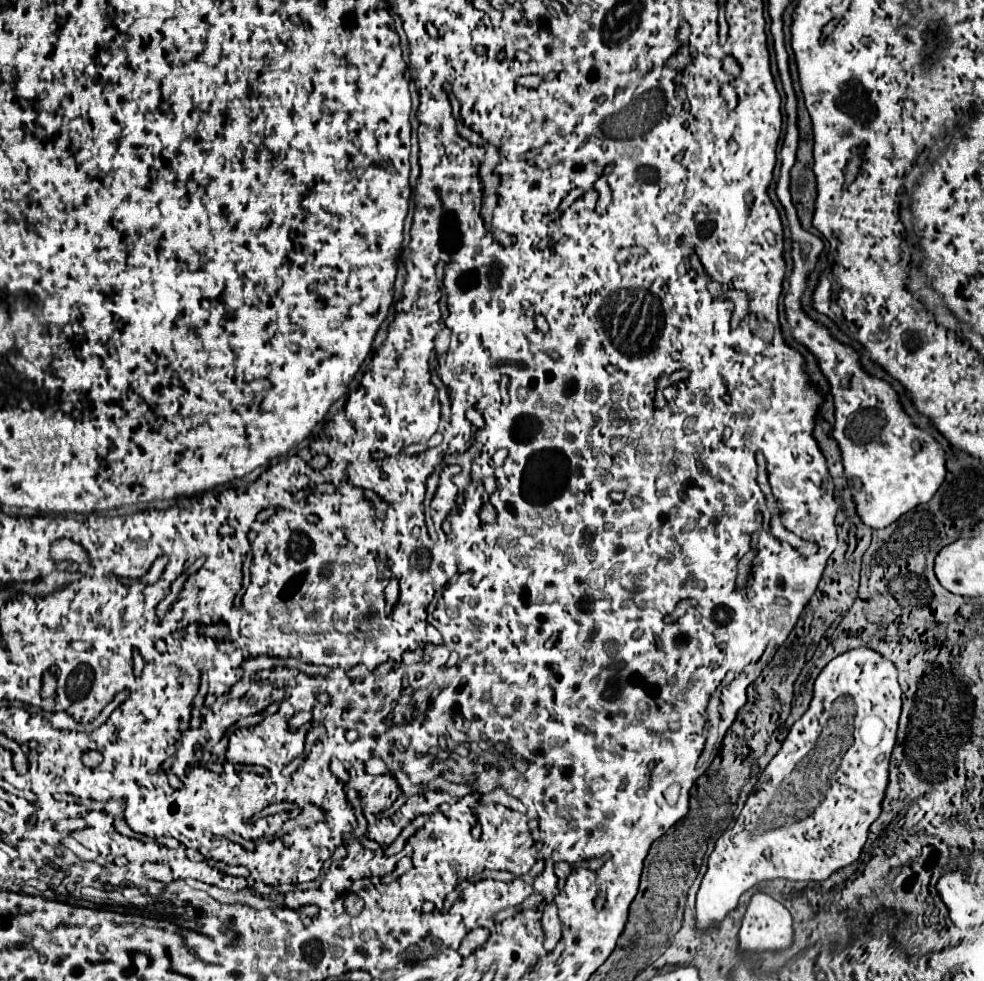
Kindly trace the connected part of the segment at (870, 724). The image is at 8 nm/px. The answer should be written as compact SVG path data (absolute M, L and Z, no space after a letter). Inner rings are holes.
M867 646L847 650L833 658L817 676L813 700L807 712L791 726L781 750L761 772L755 790L733 828L725 830L709 856L707 872L695 900L695 934L709 934L737 906L743 892L763 880L811 880L823 882L835 870L849 866L861 854L869 826L881 812L881 802L889 784L889 758L895 748L901 716L901 686L895 664ZM819 742L819 756L811 756Z

